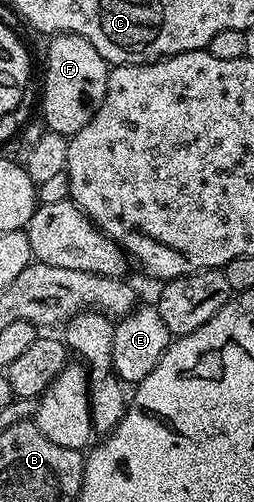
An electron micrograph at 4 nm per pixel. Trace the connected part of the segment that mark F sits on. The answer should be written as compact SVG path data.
M70 32L54 35L45 52L45 93L39 100L39 112L43 117L44 127L50 132L58 132L66 138L73 136L99 110L103 98L107 94L107 78L111 67L87 42L87 38L76 36Z

